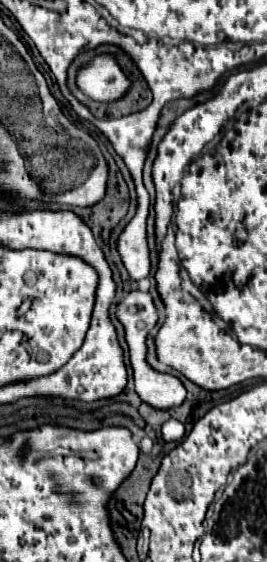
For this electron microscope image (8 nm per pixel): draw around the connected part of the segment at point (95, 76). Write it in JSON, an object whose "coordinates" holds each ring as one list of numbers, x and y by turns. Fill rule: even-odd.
{"coordinates":[[97,56,79,70,77,86,97,102,113,102,127,92,129,80,111,56]]}

